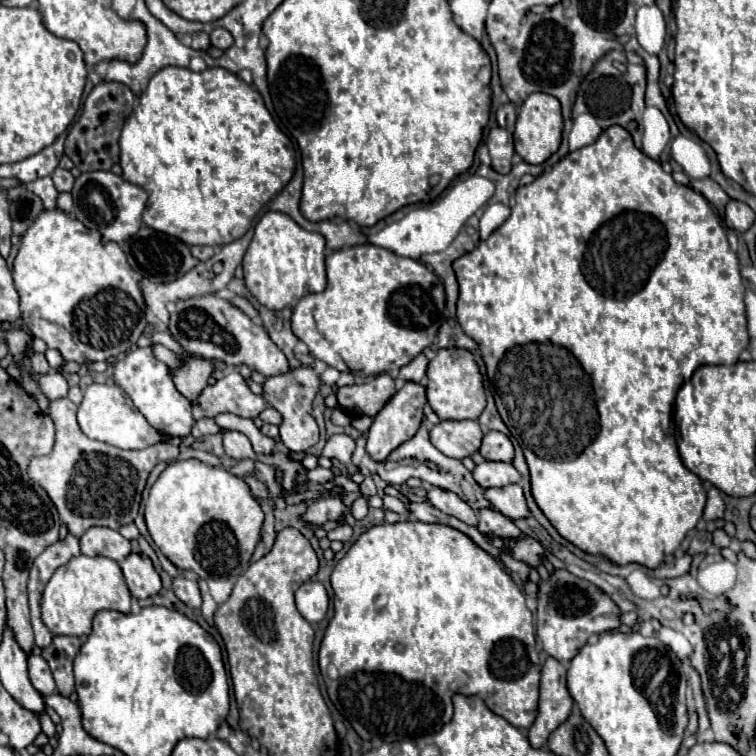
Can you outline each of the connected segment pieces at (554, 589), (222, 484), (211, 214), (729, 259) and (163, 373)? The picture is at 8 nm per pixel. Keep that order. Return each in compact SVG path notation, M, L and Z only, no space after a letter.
M554 569L546 581L540 581L538 611L536 611L536 637L540 637L544 651L550 657L558 659L560 663L568 663L570 659L574 659L576 653L586 645L590 635L618 629L620 625L622 623L620 623L618 605L588 579L576 577L568 569Z
M198 459L170 463L150 489L146 503L146 525L158 549L178 567L190 569L202 579L212 577L238 577L250 565L250 557L260 539L264 513L254 499L248 483L222 467L206 465Z
M164 67L140 95L120 135L122 177L148 193L144 223L184 239L188 245L224 245L240 239L258 211L292 179L294 145L268 113L262 95L236 73L210 67L194 73L182 67Z
M620 125L604 129L592 145L570 151L558 165L552 167L550 173L536 177L530 185L518 187L514 199L516 205L512 207L506 223L500 225L488 239L480 241L474 251L454 261L454 273L460 283L456 311L458 323L464 333L480 345L486 373L500 393L500 397L494 397L497 410L511 435L522 445L524 457L528 461L532 475L532 495L558 533L582 551L590 555L602 553L616 565L640 563L648 569L656 569L666 555L674 553L682 545L688 531L692 531L702 518L706 505L706 491L700 477L684 467L678 453L676 425L672 415L676 393L702 365L734 365L750 341L738 257L730 249L726 231L720 225L716 213L710 209L708 201L688 185L676 183L658 161L636 149L630 133Z
M152 345L150 347L138 347L132 353L128 353L124 359L116 361L112 377L114 377L116 385L120 385L130 395L136 409L146 417L146 421L156 431L160 431L164 437L186 437L186 435L190 435L190 429L194 425L192 403L174 387L172 371L168 369L166 363L162 363L154 357Z

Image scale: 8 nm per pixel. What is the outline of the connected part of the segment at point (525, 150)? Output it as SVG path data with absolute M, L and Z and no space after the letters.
M532 93L520 107L518 119L516 119L516 131L514 131L514 145L516 153L532 165L544 163L552 153L558 151L562 139L562 113L560 103L556 97L548 93Z

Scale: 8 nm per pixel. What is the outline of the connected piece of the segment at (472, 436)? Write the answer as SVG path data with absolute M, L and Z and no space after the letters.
M440 421L430 429L432 445L448 457L464 459L480 449L482 429L478 421Z

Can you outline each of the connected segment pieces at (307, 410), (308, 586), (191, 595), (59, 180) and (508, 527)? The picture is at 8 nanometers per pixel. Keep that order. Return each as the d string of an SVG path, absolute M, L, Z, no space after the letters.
M300 365L296 369L290 369L288 373L268 377L266 383L262 385L264 387L262 397L284 417L284 423L280 425L280 439L292 453L306 453L310 447L318 443L318 425L312 417L312 401L320 391L320 385L322 379L310 365Z
M308 581L296 591L296 607L310 623L318 623L328 613L328 593L322 583Z
M174 577L172 579L172 591L174 595L184 601L188 607L200 607L202 599L200 599L200 589L198 583L194 579L188 577Z
M56 167L56 169L54 169L54 173L52 173L52 181L54 181L54 185L56 185L58 191L70 191L72 185L74 185L74 177L72 177L72 173L66 171L66 169L62 169L62 167Z
M482 507L478 511L478 529L480 533L488 535L488 533L494 533L496 537L502 537L502 539L518 539L520 537L520 529L514 525L512 519L508 519L506 515L502 515L500 511L496 509L490 509L490 507Z

